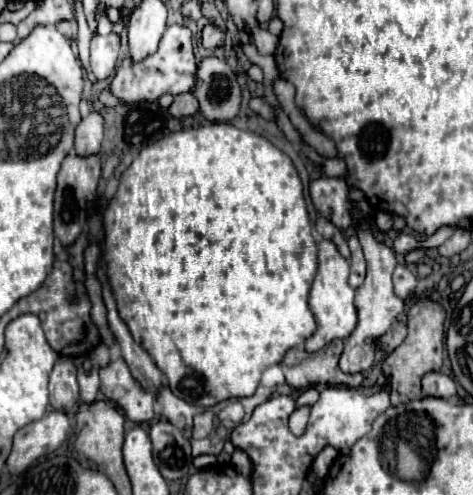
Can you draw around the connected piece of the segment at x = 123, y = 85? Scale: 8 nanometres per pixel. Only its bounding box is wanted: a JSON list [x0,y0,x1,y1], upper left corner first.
[110,25,194,103]

